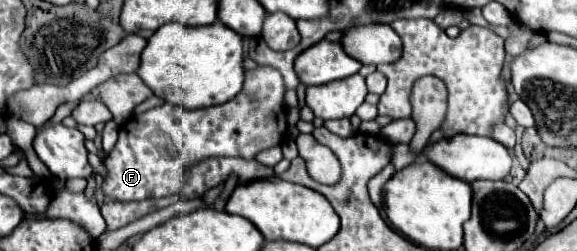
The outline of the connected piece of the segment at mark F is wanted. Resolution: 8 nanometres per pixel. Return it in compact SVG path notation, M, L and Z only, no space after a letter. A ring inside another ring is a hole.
M257 66L255 70L245 70L245 88L241 88L241 92L233 100L221 106L185 110L175 104L163 104L129 118L125 124L119 126L119 140L115 148L109 152L109 158L105 160L105 168L109 170L109 176L103 182L103 192L113 200L121 200L121 202L163 198L163 196L179 194L183 186L185 170L191 164L201 162L203 158L241 156L241 158L253 160L257 152L273 148L281 144L281 140L285 138L287 120L285 120L283 96L285 96L285 86L283 86L281 74L275 68Z

